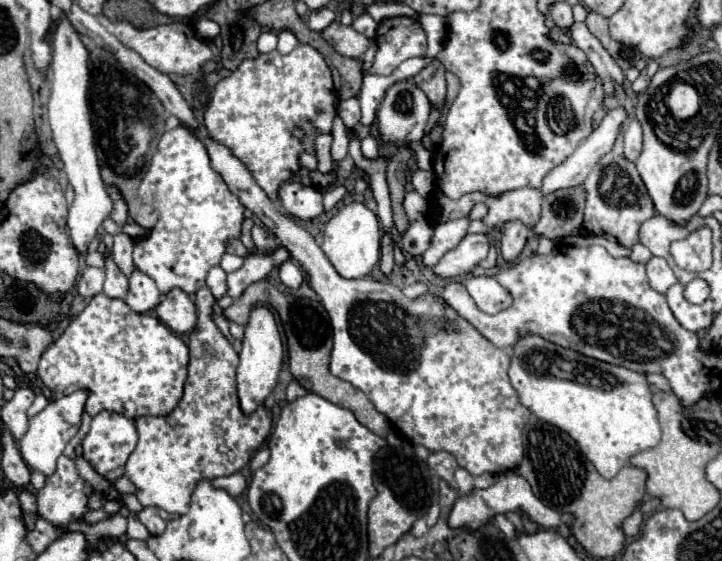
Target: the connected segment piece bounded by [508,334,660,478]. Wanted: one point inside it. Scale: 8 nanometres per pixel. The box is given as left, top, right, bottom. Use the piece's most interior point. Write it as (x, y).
(608, 410)

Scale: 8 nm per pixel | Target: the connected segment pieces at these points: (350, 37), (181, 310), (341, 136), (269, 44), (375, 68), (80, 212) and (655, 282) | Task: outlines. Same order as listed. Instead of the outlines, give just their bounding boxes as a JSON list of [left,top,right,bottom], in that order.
[[322,20,370,58],[156,290,198,334],[332,116,348,162],[258,32,278,52],[370,16,426,76],[48,14,112,254],[646,258,676,294]]

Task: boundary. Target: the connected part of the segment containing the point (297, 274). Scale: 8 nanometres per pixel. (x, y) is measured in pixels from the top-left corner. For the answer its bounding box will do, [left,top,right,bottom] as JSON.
[278,260,302,288]

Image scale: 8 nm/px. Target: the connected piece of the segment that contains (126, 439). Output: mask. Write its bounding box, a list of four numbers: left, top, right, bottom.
[82,412,138,482]

